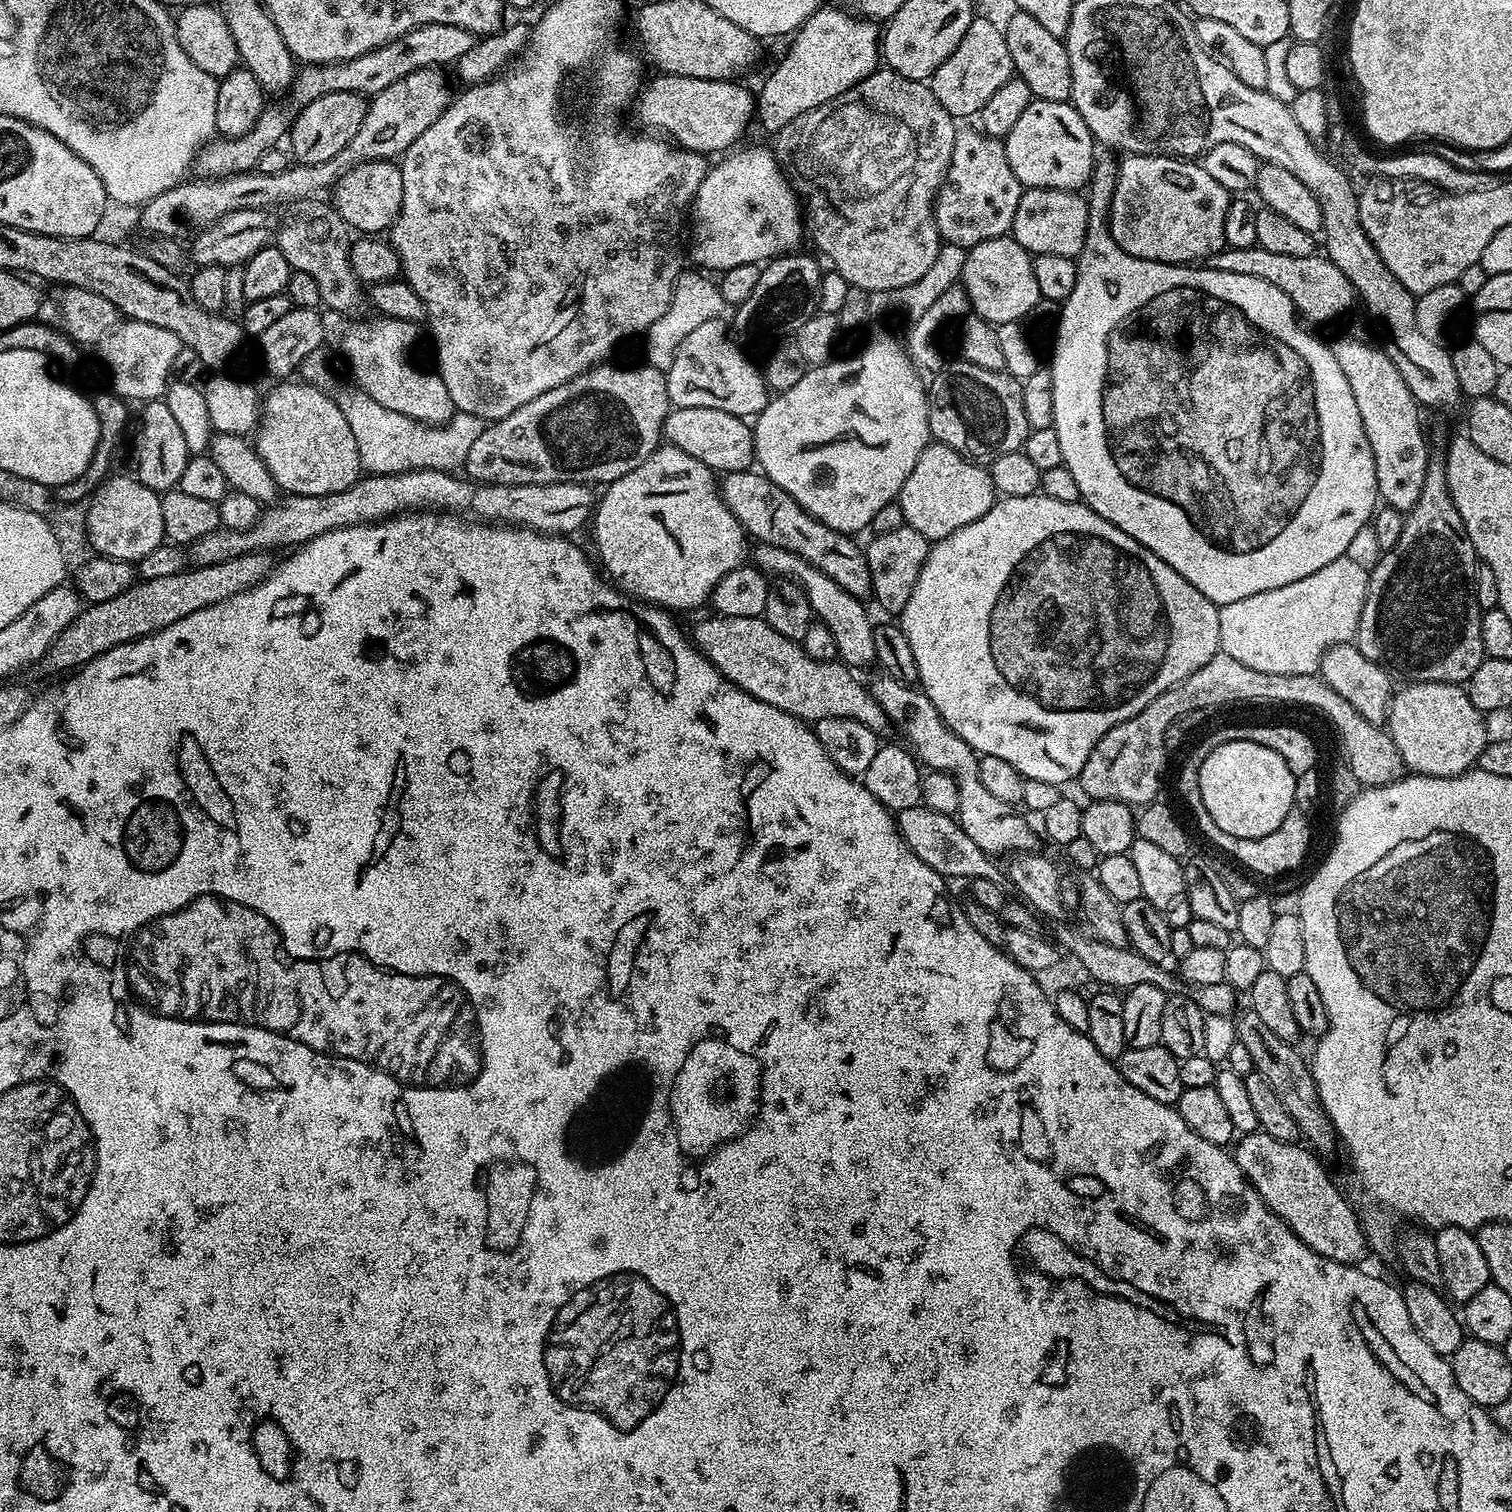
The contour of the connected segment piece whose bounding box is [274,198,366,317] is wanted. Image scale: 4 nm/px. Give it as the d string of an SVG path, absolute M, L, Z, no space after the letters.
M320 198L301 200L291 211L288 228L281 232L279 229L275 233L275 247L286 254L286 262L290 262L293 272L310 274L310 278L318 282L320 302L325 309L328 307L332 312L345 312L346 315L355 317L355 312L366 304L366 292L350 266L354 236L348 223L339 216L331 203L323 204Z

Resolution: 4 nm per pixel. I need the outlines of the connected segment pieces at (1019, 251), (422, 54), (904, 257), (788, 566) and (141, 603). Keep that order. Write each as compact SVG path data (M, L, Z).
M1011 235L990 238L967 249L959 283L964 285L971 311L993 326L1020 322L1023 316L1035 313L1041 298L1032 257Z
M427 24L412 28L406 34L402 34L402 38L378 46L358 58L350 58L337 64L309 64L301 67L287 97L291 110L283 108L280 104L269 103L262 110L258 122L246 134L216 138L205 144L194 161L195 171L200 171L199 175L204 178L251 172L256 168L258 150L265 152L277 147L287 137L294 113L300 112L310 102L314 102L314 98L322 98L322 94L335 92L359 92L361 96L371 98L377 92L386 90L386 86L398 82L398 78L406 78L406 74L412 74L414 70L445 66L444 64L455 65L456 60L462 58L462 54L466 54L466 50L470 50L470 46L474 46L477 39L470 30L462 30L462 26Z
M884 66L879 70L871 72L862 82L858 82L850 90L846 90L842 95L836 96L830 102L818 106L809 112L803 112L798 118L794 118L786 125L781 132L775 137L774 151L783 167L791 168L808 168L808 176L812 181L808 184L808 192L816 196L816 200L807 201L806 204L806 228L816 239L816 244L820 247L819 255L829 260L831 267L846 282L854 287L862 287L870 293L874 291L884 291L895 293L897 289L910 286L911 283L918 281L922 274L929 270L934 260L938 256L942 241L940 231L936 225L936 213L934 211L934 201L937 192L940 191L940 185L945 179L948 165L952 163L952 151L954 150L954 138L958 131L957 121L934 98L931 87L927 83L902 78L902 74L892 71L891 68Z
M757 543L754 548L754 556L755 552L756 560L754 559L754 564L761 572L765 574L779 574L781 577L789 580L797 580L802 586L802 590L806 590L806 598L810 598L813 617L819 623L825 624L830 630L830 634L834 634L834 642L838 642L838 657L843 663L853 670L861 670L860 668L866 667L868 663L871 665L875 661L874 620L868 617L868 612L864 609L865 601L861 597L842 590L842 586L838 586L838 582L834 582L834 578L830 578L830 574L826 574L820 568L815 568L813 564L806 562L801 556L790 551L789 548Z
M247 552L226 562L199 565L178 574L166 574L166 578L140 580L107 602L88 604L46 650L38 665L39 671L44 671L48 676L55 672L71 674L106 650L114 650L129 644L131 640L141 640L143 636L154 634L166 626L174 626L174 622L178 622L178 618L186 618L186 614L196 613L259 584L272 571L272 558L271 553Z

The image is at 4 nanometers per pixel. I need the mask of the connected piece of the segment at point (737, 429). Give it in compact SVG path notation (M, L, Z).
M673 407L664 423L663 439L676 448L686 450L690 458L698 458L698 462L716 474L747 472L756 459L753 425L745 417L726 414L726 410Z

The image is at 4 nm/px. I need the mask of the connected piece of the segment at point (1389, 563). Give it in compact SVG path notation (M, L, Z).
M1429 459L1422 494L1405 515L1398 542L1394 542L1391 550L1383 553L1369 571L1366 602L1354 637L1357 650L1393 677L1405 676L1403 679L1408 682L1463 685L1486 659L1480 625L1482 609L1474 594L1477 563L1478 557L1466 534L1466 526L1450 498L1444 461Z

